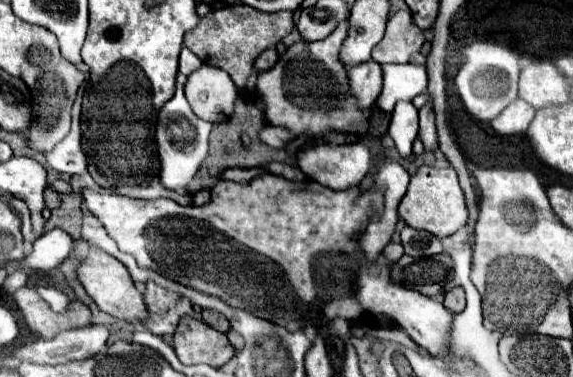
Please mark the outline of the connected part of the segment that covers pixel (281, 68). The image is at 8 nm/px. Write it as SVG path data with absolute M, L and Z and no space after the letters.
M348 19L340 21L336 29L322 41L300 41L286 49L272 71L258 75L256 89L264 99L264 113L270 125L290 129L294 135L310 133L322 137L326 131L354 131L356 123L364 123L364 115L356 111L356 101L348 91L348 77L338 59L340 47L346 39Z

